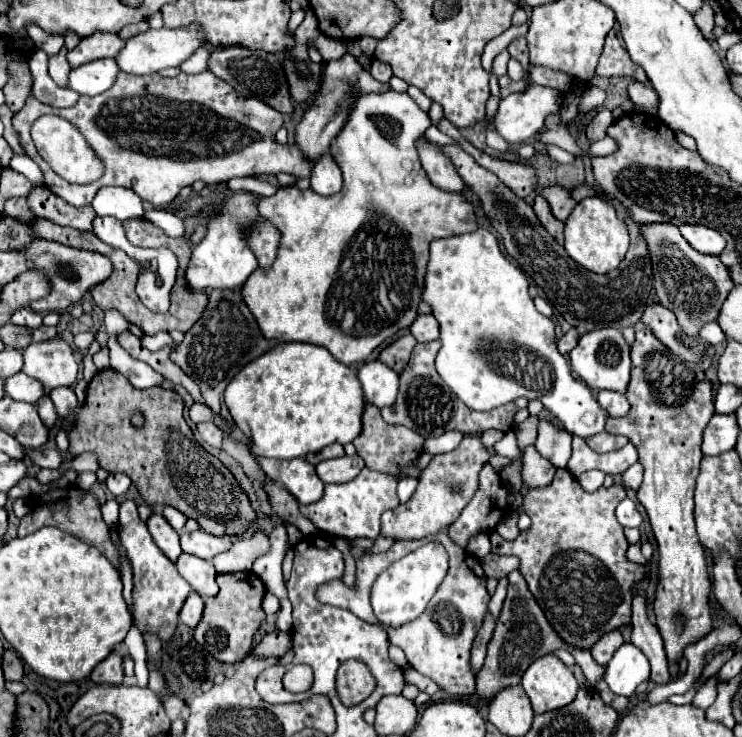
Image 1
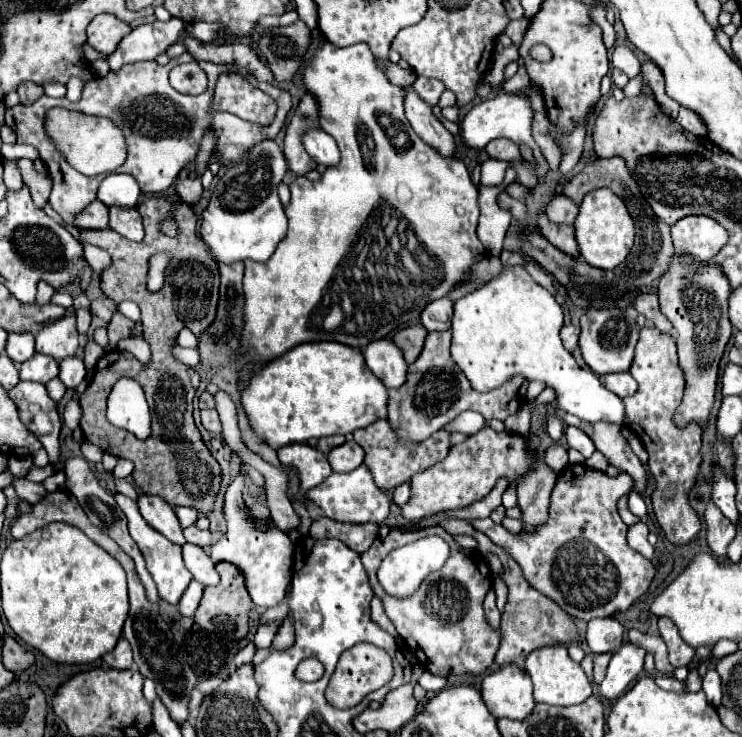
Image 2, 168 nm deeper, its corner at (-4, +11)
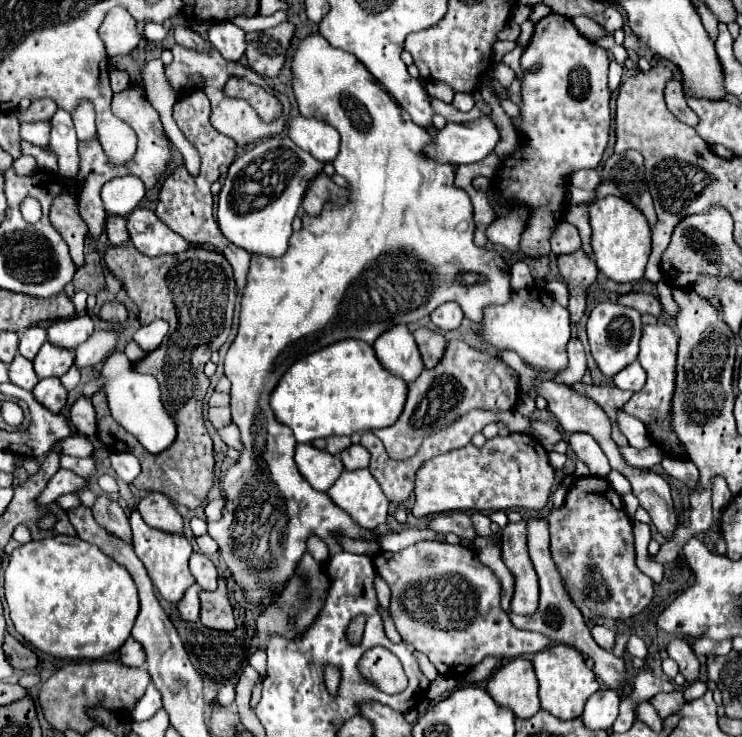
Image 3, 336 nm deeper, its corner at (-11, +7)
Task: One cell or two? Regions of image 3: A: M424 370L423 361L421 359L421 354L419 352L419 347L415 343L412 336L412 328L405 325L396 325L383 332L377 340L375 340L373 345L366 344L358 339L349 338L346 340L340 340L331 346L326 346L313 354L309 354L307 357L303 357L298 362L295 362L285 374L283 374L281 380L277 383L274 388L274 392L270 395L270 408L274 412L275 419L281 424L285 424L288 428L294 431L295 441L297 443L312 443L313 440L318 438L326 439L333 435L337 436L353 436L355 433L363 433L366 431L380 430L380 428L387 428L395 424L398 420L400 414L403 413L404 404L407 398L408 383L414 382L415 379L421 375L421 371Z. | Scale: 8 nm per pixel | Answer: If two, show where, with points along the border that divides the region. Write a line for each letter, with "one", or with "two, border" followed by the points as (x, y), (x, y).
A: two, border (373, 345), (372, 350), (380, 364), (387, 371), (400, 377), (407, 383)

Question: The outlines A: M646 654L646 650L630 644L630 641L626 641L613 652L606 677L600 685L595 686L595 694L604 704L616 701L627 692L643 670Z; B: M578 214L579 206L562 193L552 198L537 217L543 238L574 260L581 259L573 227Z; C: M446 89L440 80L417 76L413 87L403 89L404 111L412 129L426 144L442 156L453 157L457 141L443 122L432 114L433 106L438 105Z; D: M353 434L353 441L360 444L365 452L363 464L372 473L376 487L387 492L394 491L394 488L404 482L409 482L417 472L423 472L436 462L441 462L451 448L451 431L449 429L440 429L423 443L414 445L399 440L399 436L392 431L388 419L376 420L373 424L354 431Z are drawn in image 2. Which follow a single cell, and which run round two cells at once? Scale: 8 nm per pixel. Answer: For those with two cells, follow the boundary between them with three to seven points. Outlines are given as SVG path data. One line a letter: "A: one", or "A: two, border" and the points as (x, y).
A: one
B: two, border (544, 210), (544, 214), (550, 222), (572, 226)
C: two, border (413, 86), (413, 89), (432, 107)
D: one

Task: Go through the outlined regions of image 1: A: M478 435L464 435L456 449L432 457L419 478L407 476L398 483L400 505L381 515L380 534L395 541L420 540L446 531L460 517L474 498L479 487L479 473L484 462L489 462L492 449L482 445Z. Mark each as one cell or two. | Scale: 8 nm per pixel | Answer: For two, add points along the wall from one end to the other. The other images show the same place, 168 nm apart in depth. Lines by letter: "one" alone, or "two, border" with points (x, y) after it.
A: two, border (419, 478), (411, 495), (405, 502), (401, 503)

